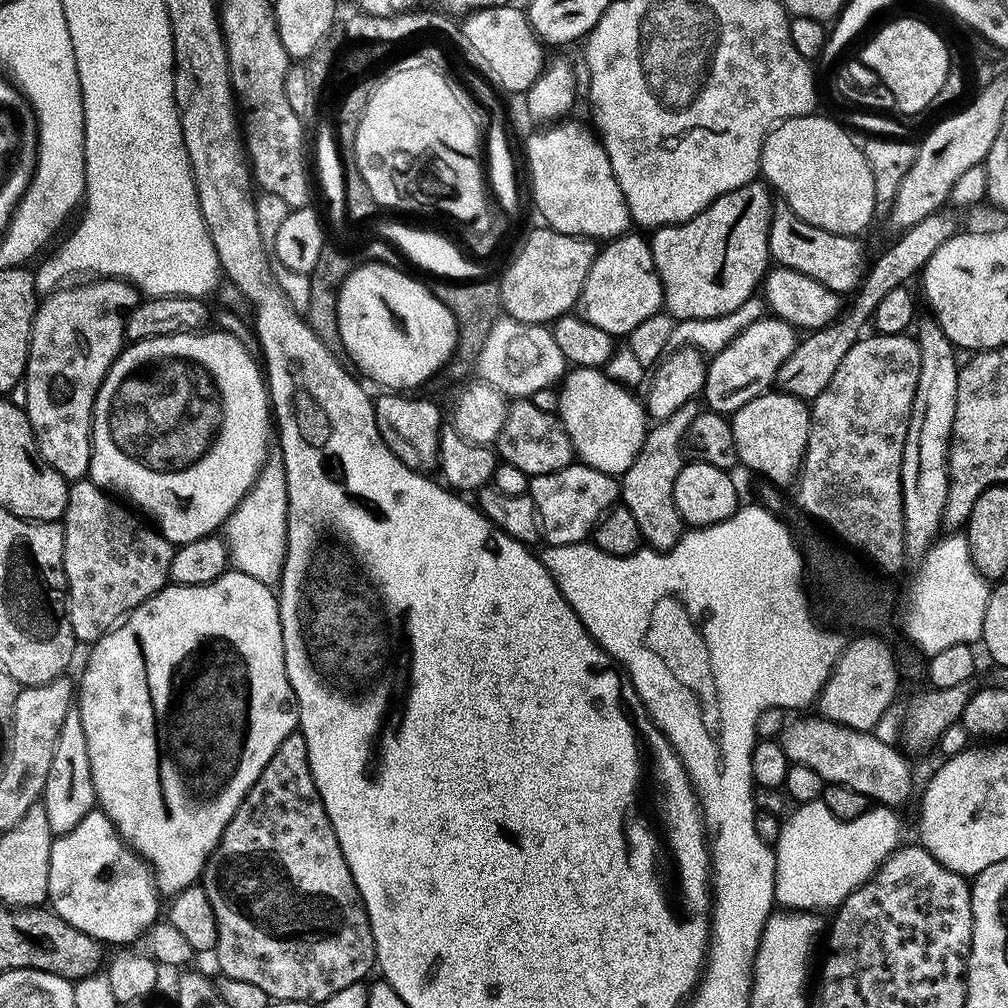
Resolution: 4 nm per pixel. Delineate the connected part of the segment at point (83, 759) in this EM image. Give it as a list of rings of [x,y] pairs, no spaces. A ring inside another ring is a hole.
[[[67,722],[60,728],[54,746],[53,761],[45,780],[42,803],[50,826],[56,830],[74,827],[88,812],[97,807],[96,791],[90,770],[90,754],[86,750],[86,734],[79,722]]]

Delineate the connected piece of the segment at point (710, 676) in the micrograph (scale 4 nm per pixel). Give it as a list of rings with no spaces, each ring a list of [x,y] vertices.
[[[748,504],[745,506],[737,507],[736,513],[732,515],[728,520],[723,520],[717,524],[711,524],[705,528],[692,528],[691,530],[685,531],[680,541],[677,542],[676,547],[670,549],[668,552],[658,552],[653,550],[641,550],[635,552],[633,556],[611,556],[606,554],[603,550],[596,547],[591,542],[581,542],[579,544],[553,544],[545,547],[545,552],[539,553],[540,561],[546,566],[546,570],[554,578],[554,582],[558,586],[558,590],[566,598],[566,602],[570,602],[570,606],[574,610],[574,614],[578,614],[578,618],[586,626],[586,630],[596,639],[597,644],[616,661],[617,665],[627,675],[639,685],[643,684],[646,686],[646,690],[650,696],[644,700],[644,709],[647,710],[649,716],[652,717],[653,722],[656,723],[656,727],[660,729],[662,735],[668,738],[668,741],[672,744],[673,748],[676,749],[677,754],[680,756],[680,761],[684,764],[684,771],[688,774],[688,779],[691,780],[693,789],[696,794],[698,801],[699,811],[704,817],[704,826],[707,835],[710,837],[710,888],[714,893],[714,903],[711,905],[710,912],[765,912],[768,916],[771,916],[774,911],[774,905],[776,904],[776,895],[774,894],[774,870],[776,869],[776,853],[773,845],[762,842],[762,839],[758,838],[758,834],[755,833],[755,816],[758,809],[758,803],[754,797],[752,797],[752,788],[754,789],[754,781],[752,779],[752,762],[750,759],[750,749],[758,743],[758,735],[756,736],[756,716],[763,714],[767,708],[804,708],[808,703],[815,701],[819,697],[820,691],[823,690],[824,684],[828,681],[828,677],[832,674],[832,668],[836,664],[836,659],[839,658],[836,655],[836,640],[830,640],[824,637],[823,640],[818,642],[818,646],[814,646],[815,632],[812,629],[812,624],[809,624],[808,617],[804,612],[804,605],[801,603],[801,596],[797,589],[797,581],[800,577],[805,575],[804,563],[801,560],[801,549],[798,547],[797,541],[792,541],[792,536],[788,533],[788,528],[775,516],[772,512],[767,512],[764,508],[759,508],[756,504]]]

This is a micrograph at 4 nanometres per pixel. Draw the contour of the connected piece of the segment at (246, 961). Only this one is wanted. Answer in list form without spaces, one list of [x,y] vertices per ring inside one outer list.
[[[298,730],[290,733],[286,742],[278,746],[274,758],[266,762],[266,770],[258,774],[258,782],[250,786],[242,806],[238,806],[234,818],[230,818],[218,846],[213,850],[212,857],[208,859],[208,864],[204,867],[202,887],[210,898],[210,906],[214,906],[214,918],[218,922],[218,942],[214,949],[214,957],[216,956],[217,966],[221,968],[219,971],[225,976],[238,978],[238,982],[251,982],[253,986],[266,990],[266,994],[273,1001],[305,1000],[315,1006],[320,1006],[326,998],[338,994],[338,990],[346,990],[346,986],[361,983],[365,979],[363,976],[371,968],[373,971],[376,964],[374,934],[370,930],[370,922],[362,898],[358,894],[358,886],[354,886],[350,866],[338,846],[334,826],[326,814],[324,804],[316,789],[308,761],[306,738]]]

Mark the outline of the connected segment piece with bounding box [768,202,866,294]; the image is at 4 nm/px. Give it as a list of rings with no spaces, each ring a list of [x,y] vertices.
[[[780,202],[775,205],[772,213],[772,225],[768,235],[768,254],[777,265],[800,271],[816,279],[830,291],[852,294],[859,289],[866,275],[864,248],[859,244],[860,242],[854,236],[843,236],[822,230],[798,218],[787,204]]]

